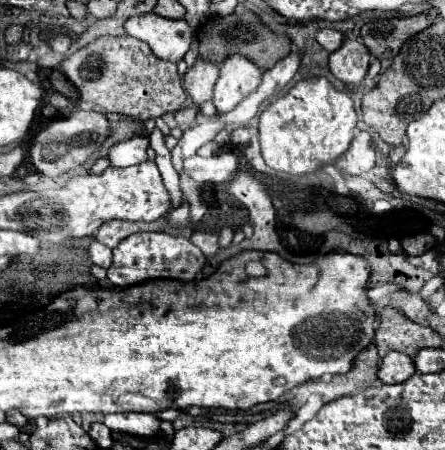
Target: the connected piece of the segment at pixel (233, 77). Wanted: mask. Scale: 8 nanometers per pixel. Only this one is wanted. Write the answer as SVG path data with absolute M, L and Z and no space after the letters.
M227 58L221 64L221 74L215 84L213 92L213 104L217 112L229 112L233 110L243 96L247 96L251 90L255 90L261 82L263 70L259 66L253 66L247 58Z

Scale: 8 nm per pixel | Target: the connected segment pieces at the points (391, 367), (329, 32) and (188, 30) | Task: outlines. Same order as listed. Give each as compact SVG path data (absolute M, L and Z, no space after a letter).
M389 352L379 366L379 380L383 380L385 384L399 384L405 382L409 376L415 374L415 364L413 358L403 354L403 352Z
M327 28L327 30L321 30L317 34L317 42L327 50L327 52L335 52L341 44L343 44L343 34L339 30L333 30L333 28Z
M157 14L133 16L125 22L125 30L129 36L147 42L157 58L169 62L179 62L195 40L195 32L185 20L171 20Z

